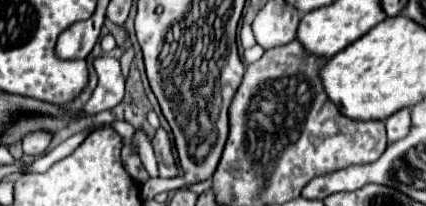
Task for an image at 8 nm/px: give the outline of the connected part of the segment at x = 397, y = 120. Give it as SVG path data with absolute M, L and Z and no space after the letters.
M401 109L397 113L393 113L391 117L385 119L385 127L387 127L387 143L391 145L393 141L399 141L401 137L405 137L405 133L409 133L409 109Z

